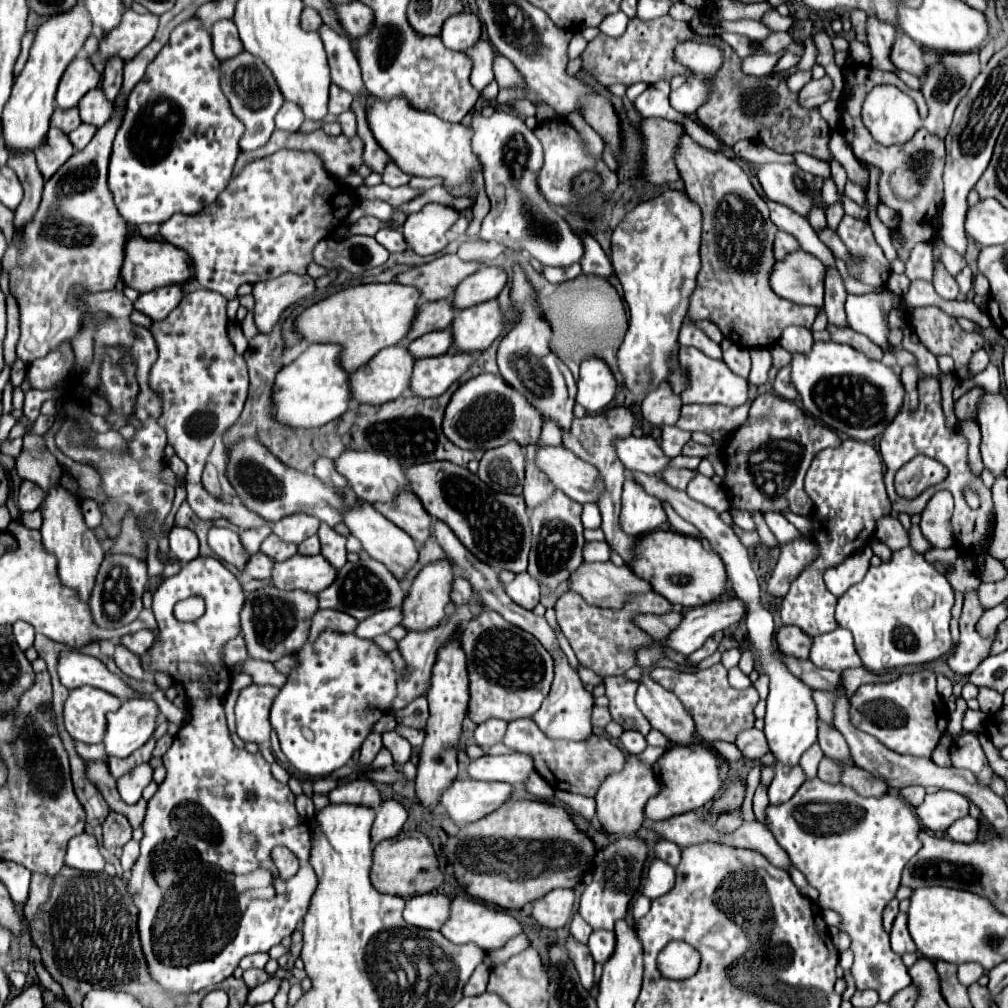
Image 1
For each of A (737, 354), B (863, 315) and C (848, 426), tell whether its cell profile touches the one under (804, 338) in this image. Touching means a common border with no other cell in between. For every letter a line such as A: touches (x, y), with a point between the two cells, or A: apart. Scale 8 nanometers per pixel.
A: apart
B: apart
C: touches (804, 352)

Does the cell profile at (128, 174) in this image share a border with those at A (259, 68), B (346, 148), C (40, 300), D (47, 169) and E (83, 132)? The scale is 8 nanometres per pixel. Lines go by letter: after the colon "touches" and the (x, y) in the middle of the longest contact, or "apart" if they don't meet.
A: touches (231, 107)
B: touches (236, 160)
C: touches (107, 174)
D: apart
E: apart

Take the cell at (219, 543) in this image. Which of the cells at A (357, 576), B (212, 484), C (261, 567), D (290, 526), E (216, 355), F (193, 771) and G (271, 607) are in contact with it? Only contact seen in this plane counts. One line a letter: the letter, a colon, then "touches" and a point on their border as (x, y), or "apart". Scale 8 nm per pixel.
A: apart
B: apart
C: touches (244, 564)
D: apart
E: touches (231, 526)
F: touches (224, 562)
G: apart

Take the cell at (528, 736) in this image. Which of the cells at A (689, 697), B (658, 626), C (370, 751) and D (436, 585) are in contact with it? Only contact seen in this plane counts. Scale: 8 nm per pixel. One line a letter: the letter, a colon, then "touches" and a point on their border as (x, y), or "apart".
A: apart
B: apart
C: apart
D: apart

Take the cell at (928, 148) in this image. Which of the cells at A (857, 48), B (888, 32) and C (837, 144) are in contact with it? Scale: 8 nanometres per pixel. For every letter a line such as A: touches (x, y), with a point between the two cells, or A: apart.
A: touches (862, 62)
B: touches (880, 68)
C: touches (849, 145)

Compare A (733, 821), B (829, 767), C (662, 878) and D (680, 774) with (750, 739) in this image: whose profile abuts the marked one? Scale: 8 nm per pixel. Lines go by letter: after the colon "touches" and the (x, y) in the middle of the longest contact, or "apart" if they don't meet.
A: apart
B: apart
C: apart
D: apart

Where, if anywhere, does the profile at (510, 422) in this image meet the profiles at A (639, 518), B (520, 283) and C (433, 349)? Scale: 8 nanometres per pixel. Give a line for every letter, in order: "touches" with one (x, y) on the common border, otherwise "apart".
A: apart
B: touches (524, 397)
C: apart

